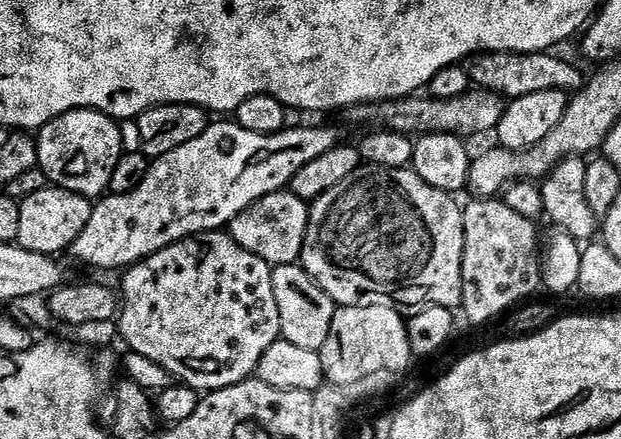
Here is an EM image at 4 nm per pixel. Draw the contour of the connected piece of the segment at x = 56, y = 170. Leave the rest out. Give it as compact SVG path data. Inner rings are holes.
M81 107L75 111L64 113L43 127L37 128L36 142L38 144L38 167L46 174L45 182L55 187L62 187L77 195L87 197L102 197L110 190L110 182L114 176L116 165L124 154L121 145L119 124L109 115L94 111L91 107Z

